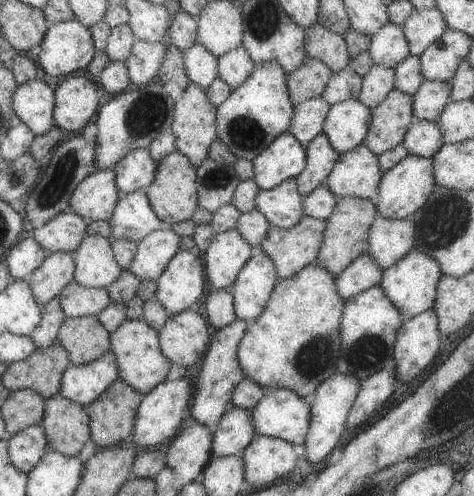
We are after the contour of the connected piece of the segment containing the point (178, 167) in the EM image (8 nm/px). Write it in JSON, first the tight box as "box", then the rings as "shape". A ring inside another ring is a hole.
{"box":[142,150,197,226],"shape":[[[174,150],[156,164],[152,181],[142,190],[154,215],[166,226],[188,220],[197,206],[195,167]]]}

